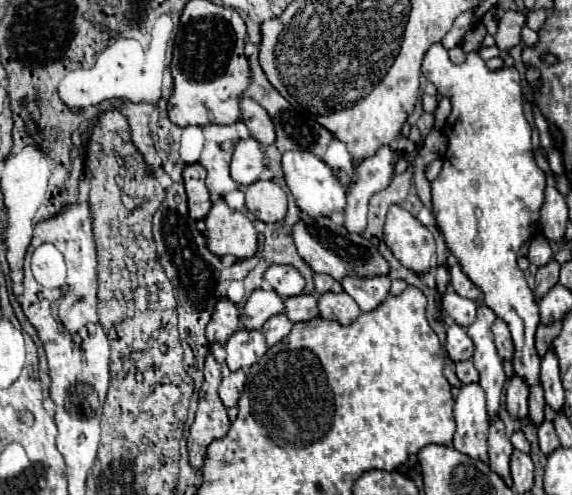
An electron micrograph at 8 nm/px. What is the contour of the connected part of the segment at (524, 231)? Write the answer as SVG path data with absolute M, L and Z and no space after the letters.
M434 43L424 59L422 59L422 75L432 81L440 95L450 97L452 101L452 113L448 117L450 127L450 141L448 151L444 155L444 167L440 175L432 181L432 213L436 217L438 229L444 235L444 241L450 249L450 253L458 259L462 265L462 271L478 283L478 287L484 293L484 303L508 323L512 339L514 339L514 373L524 377L526 383L530 383L530 413L534 425L544 421L544 391L540 387L540 355L534 347L534 333L540 323L540 309L538 301L532 293L532 289L526 283L524 273L518 269L518 251L528 237L534 237L538 215L542 207L542 191L546 185L544 171L536 165L532 155L532 127L524 117L522 107L522 91L520 91L520 75L512 67L504 67L498 71L492 71L486 67L484 59L474 51L468 53L466 61L456 65L450 61L448 51L442 47L442 43Z

